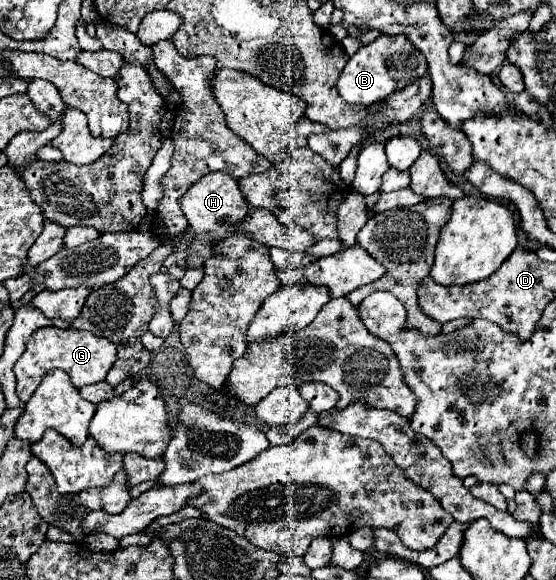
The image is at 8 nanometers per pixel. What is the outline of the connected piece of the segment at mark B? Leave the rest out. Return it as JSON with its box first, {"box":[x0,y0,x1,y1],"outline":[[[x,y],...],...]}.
{"box":[337,34,429,104],"outline":[[[403,34],[397,36],[379,36],[375,42],[361,46],[357,50],[357,54],[353,54],[347,62],[347,66],[343,68],[339,82],[337,82],[337,90],[343,96],[345,102],[349,104],[375,104],[399,90],[403,90],[405,86],[411,86],[411,82],[423,78],[423,74],[427,74],[429,66],[427,60],[423,58],[423,54],[419,50],[415,50],[415,46],[411,46],[411,42],[407,38],[403,38]]]}

